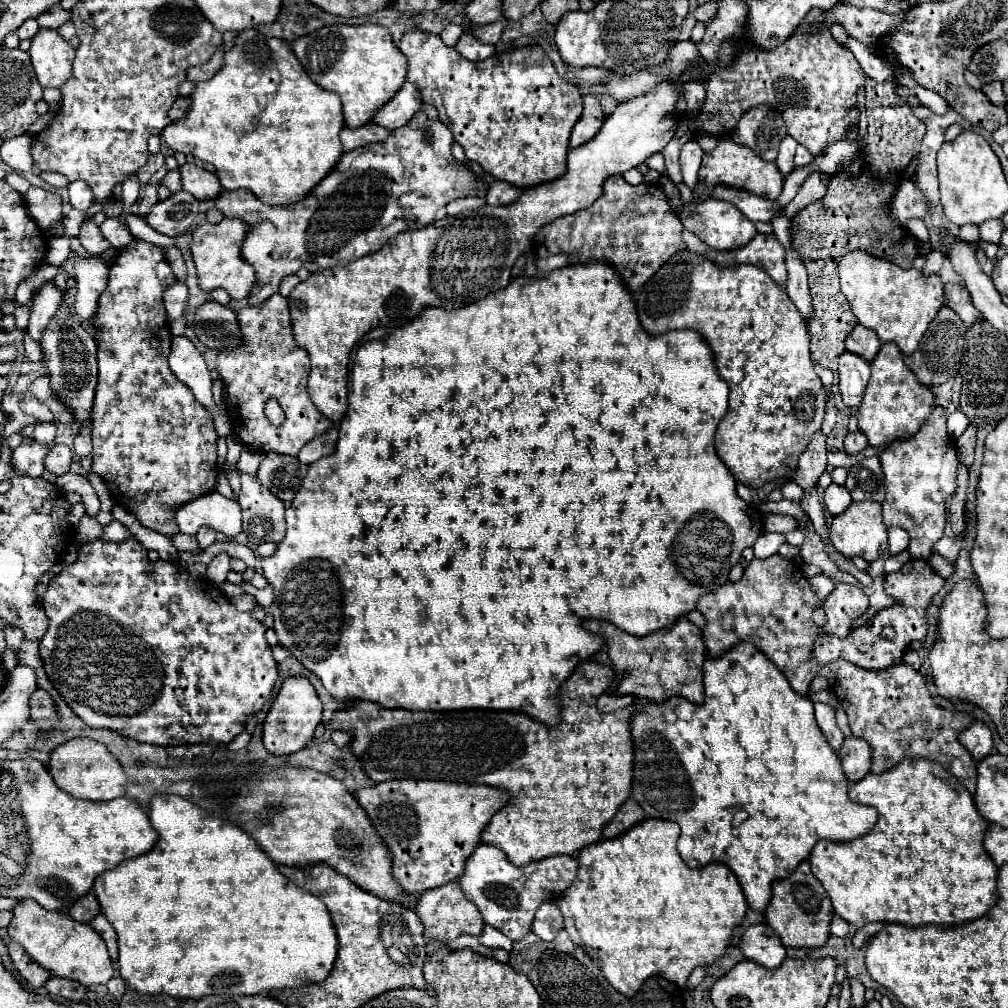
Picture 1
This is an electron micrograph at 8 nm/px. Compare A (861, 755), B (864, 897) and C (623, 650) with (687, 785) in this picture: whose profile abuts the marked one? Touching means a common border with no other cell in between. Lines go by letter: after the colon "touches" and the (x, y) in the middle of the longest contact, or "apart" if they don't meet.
A: touches (841, 767)
B: touches (857, 837)
C: touches (685, 697)

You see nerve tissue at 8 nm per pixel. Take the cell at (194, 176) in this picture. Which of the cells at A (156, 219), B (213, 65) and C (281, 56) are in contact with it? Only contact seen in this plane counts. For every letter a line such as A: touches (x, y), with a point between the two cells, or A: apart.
A: touches (191, 194)
B: apart
C: touches (219, 180)

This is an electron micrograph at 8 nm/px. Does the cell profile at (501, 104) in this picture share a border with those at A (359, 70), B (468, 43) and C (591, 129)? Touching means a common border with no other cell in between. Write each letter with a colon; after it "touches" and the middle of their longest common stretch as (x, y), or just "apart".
A: touches (406, 60)
B: touches (469, 59)
C: touches (575, 123)

